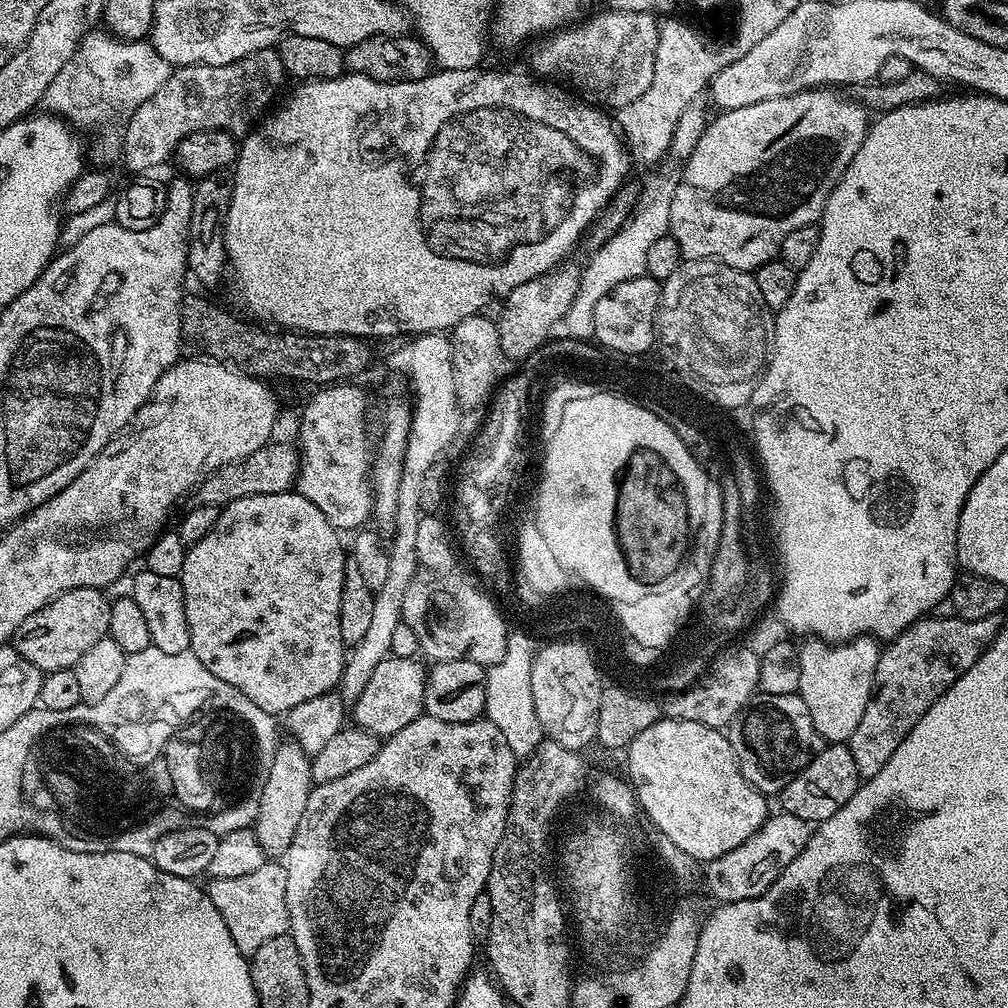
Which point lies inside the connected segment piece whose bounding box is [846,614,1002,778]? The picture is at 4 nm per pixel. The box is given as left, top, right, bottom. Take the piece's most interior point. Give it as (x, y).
(913, 671)

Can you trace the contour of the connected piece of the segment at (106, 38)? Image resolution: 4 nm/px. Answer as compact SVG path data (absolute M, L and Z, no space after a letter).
M93 30L82 38L70 62L66 62L62 70L58 70L54 82L50 82L46 90L42 104L43 107L48 107L45 109L49 113L67 120L77 129L104 128L107 124L115 122L116 116L112 112L131 113L132 109L139 106L146 98L162 90L162 86L171 78L173 71L174 66L166 62L166 58L162 58L162 54L158 54L158 50L154 50L151 43L144 40L121 40L113 38L107 31Z

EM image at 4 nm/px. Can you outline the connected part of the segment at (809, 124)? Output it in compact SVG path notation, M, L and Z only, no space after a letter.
M831 87L807 88L805 92L795 92L792 96L774 98L766 102L754 102L754 106L742 106L738 110L724 110L719 113L716 121L709 123L704 129L702 138L694 146L694 150L686 157L688 164L684 168L684 181L677 183L672 190L670 202L670 226L668 231L678 242L685 261L690 260L714 260L722 264L728 264L732 268L740 268L743 272L752 272L761 268L766 262L777 259L780 254L782 241L786 234L798 230L798 226L806 226L819 221L824 213L826 202L834 190L834 186L844 176L844 171L850 166L854 154L858 154L858 146L862 146L864 136L870 127L869 109L861 106L855 99L847 100L843 91L833 90Z

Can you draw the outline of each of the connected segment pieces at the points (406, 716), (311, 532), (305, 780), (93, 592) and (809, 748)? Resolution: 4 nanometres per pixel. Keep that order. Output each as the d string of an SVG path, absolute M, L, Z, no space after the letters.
M389 655L374 670L374 675L366 685L366 690L358 694L356 703L351 705L350 716L355 727L364 728L375 736L387 738L398 734L402 726L410 726L424 712L424 695L428 674L425 665L419 664L419 659L411 656Z
M295 490L278 494L254 494L243 496L220 509L220 516L214 522L210 534L197 544L189 547L186 562L182 562L182 570L178 577L182 586L182 594L186 600L186 622L190 626L191 652L226 686L234 686L234 690L242 690L254 706L269 712L271 716L283 717L294 706L302 706L310 698L318 698L318 694L333 691L339 685L344 673L346 645L342 642L342 626L339 625L338 614L342 610L342 584L344 582L344 566L346 563L346 544L340 541L341 533L310 502Z
M293 739L285 741L285 744L284 741L277 743L274 762L270 762L269 770L264 776L262 798L254 823L256 837L268 858L280 858L287 853L288 847L294 842L294 834L298 831L298 822L302 822L306 798L310 798L314 787L309 753L304 752L302 746L298 746Z
M75 588L51 600L42 610L30 614L18 626L16 635L10 643L12 647L26 658L26 662L34 662L41 672L47 674L63 668L75 669L78 658L94 646L103 636L108 635L110 626L110 600L98 588Z
M760 692L733 718L726 735L734 750L734 758L738 758L738 770L742 770L742 778L746 778L746 782L750 782L757 792L765 794L783 792L784 787L826 747L826 741L818 734L818 730L814 730L814 718L810 718L810 710L799 694Z

